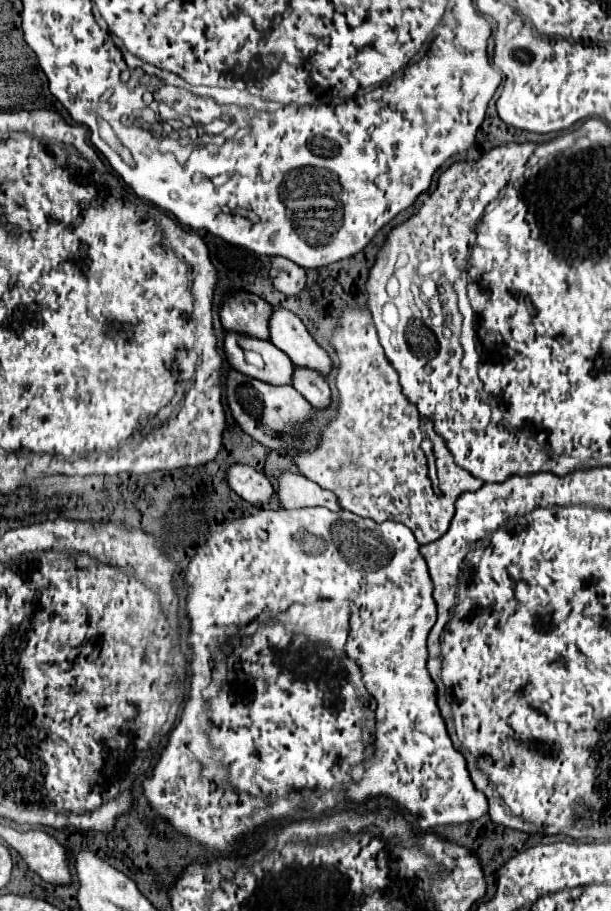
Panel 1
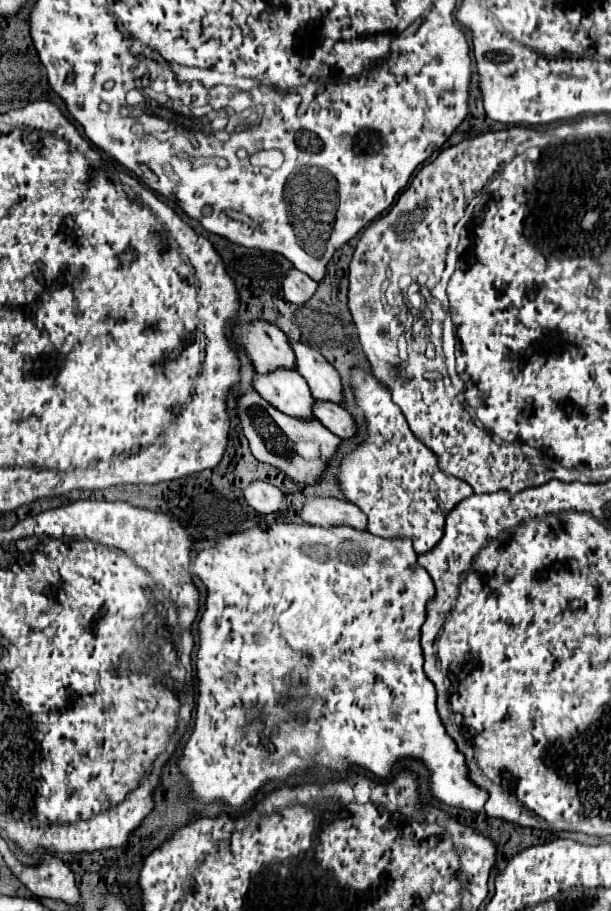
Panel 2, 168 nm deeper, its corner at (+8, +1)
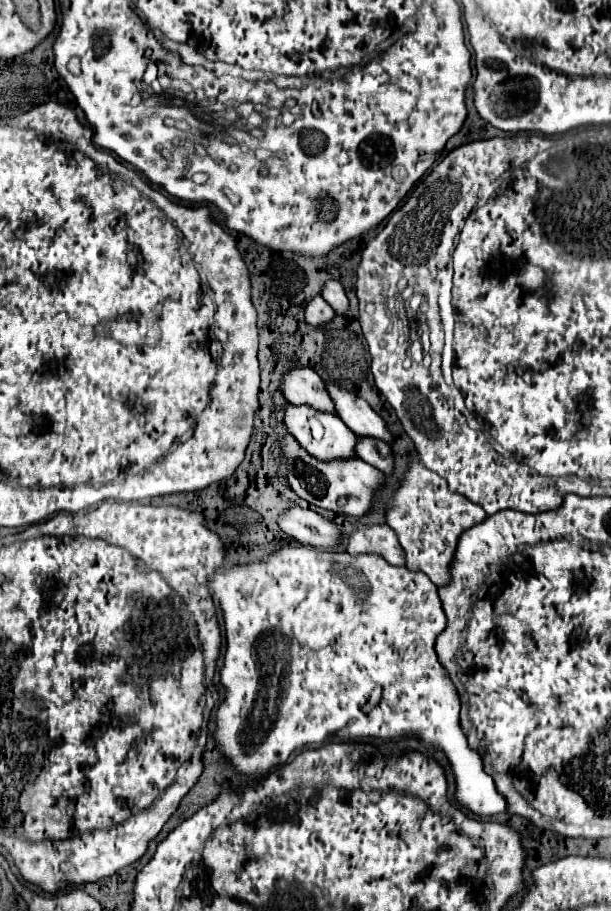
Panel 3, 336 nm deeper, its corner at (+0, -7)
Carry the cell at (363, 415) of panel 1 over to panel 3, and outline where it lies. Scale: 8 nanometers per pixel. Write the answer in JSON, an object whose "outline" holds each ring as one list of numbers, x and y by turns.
{"outline":[[417,452,407,464,399,488,387,498,385,506,385,520,399,538,399,544,405,552,405,566,409,570,425,572,437,586,449,578,449,564,453,560,461,532,479,524,487,516,481,506,469,502,469,498,463,494,453,494,439,474,433,474,425,468]]}

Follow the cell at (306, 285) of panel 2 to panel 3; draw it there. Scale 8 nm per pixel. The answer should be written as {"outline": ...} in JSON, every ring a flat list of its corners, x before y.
{"outline":[[313,296,305,304,305,322,309,322,311,326,319,326,323,322,329,322,333,318,333,314,335,314,335,310,321,296]]}

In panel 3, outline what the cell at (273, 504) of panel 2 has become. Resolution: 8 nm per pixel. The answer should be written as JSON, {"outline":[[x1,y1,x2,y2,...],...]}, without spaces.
{"outline":[[299,506,283,510,277,524,285,534,293,536,301,544,309,544,321,550,333,548,341,542,341,530,333,522,313,510,303,510]]}

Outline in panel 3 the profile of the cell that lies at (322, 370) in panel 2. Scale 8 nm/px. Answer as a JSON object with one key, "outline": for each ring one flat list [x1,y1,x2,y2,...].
{"outline":[[325,382,325,388,329,390,329,396,333,398,335,404,335,412,337,416,357,434,357,436,371,436,371,438,381,438,385,442,391,442,391,434,383,422,381,416,377,416,371,406,351,394,349,390,333,384,333,382]]}

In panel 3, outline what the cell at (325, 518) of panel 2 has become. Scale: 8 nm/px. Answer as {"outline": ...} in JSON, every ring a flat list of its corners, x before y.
{"outline":[[361,524,345,534,345,550,349,554,379,554,393,566,403,566,403,550,395,532,387,524]]}

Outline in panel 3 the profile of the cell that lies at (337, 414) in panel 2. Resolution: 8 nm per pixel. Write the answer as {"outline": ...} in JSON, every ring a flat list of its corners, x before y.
{"outline":[[357,436,355,452,367,464,379,468,385,474,391,474,391,470,393,470,393,456,391,456,391,448,389,448,387,442,377,440,377,438,369,438,369,436]]}

